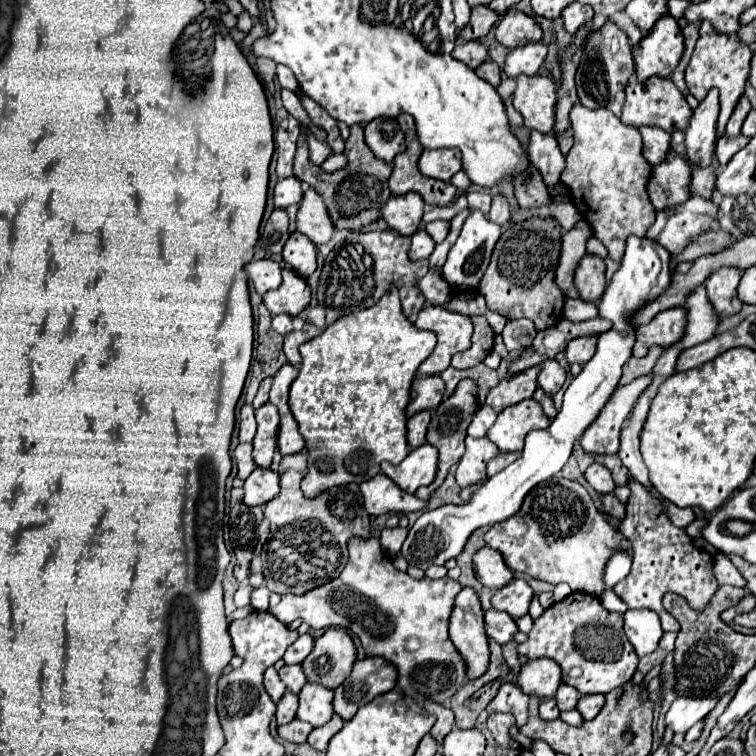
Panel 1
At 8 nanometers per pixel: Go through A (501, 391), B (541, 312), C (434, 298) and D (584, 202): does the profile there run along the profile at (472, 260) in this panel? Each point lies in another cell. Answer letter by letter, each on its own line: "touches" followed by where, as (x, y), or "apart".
A: apart
B: touches (489, 258)
C: touches (446, 282)
D: apart

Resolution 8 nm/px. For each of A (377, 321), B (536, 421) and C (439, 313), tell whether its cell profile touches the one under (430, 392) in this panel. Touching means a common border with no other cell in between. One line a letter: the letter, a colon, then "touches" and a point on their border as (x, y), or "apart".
A: touches (409, 398)
B: apart
C: touches (427, 375)

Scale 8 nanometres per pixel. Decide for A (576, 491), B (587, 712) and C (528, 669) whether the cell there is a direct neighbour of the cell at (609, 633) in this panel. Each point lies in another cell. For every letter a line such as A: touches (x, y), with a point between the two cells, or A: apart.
A: touches (586, 593)
B: touches (593, 693)
C: touches (553, 661)

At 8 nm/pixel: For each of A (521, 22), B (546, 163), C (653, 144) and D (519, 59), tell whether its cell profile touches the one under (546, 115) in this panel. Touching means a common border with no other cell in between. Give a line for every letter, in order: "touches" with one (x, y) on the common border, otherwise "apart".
A: apart
B: touches (540, 131)
C: apart
D: touches (526, 75)

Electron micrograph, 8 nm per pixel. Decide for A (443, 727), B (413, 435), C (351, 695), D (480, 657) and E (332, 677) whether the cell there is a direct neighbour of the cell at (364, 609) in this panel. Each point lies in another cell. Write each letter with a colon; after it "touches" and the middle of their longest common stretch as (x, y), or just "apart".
A: touches (435, 702)
B: apart
C: touches (387, 661)
D: touches (451, 640)
E: touches (336, 627)

